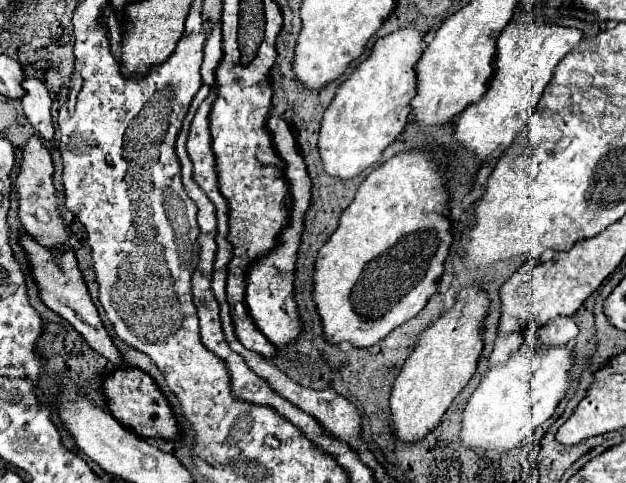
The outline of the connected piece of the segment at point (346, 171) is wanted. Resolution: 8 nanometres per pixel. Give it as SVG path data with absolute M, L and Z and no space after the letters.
M414 27L382 37L374 43L370 57L362 61L344 83L340 83L336 97L332 99L330 107L322 117L322 127L318 137L318 153L324 173L342 181L354 179L364 169L378 163L382 159L382 151L404 131L408 123L410 99L414 97L414 63L422 55L422 43L424 43L424 35L418 35Z

